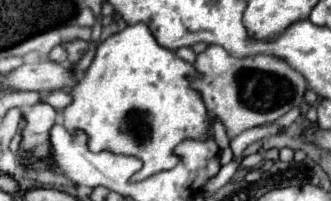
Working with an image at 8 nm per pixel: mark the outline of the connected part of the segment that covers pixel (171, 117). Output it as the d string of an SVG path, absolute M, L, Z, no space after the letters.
M146 24L126 26L98 44L94 62L80 84L72 88L74 102L62 112L62 124L88 132L92 136L88 148L92 152L108 148L110 152L138 156L144 166L136 180L170 170L176 166L176 144L186 138L204 140L212 136L210 128L204 128L204 116L208 116L204 102L184 80L188 72L192 72L192 64L178 58L172 50L160 48Z

